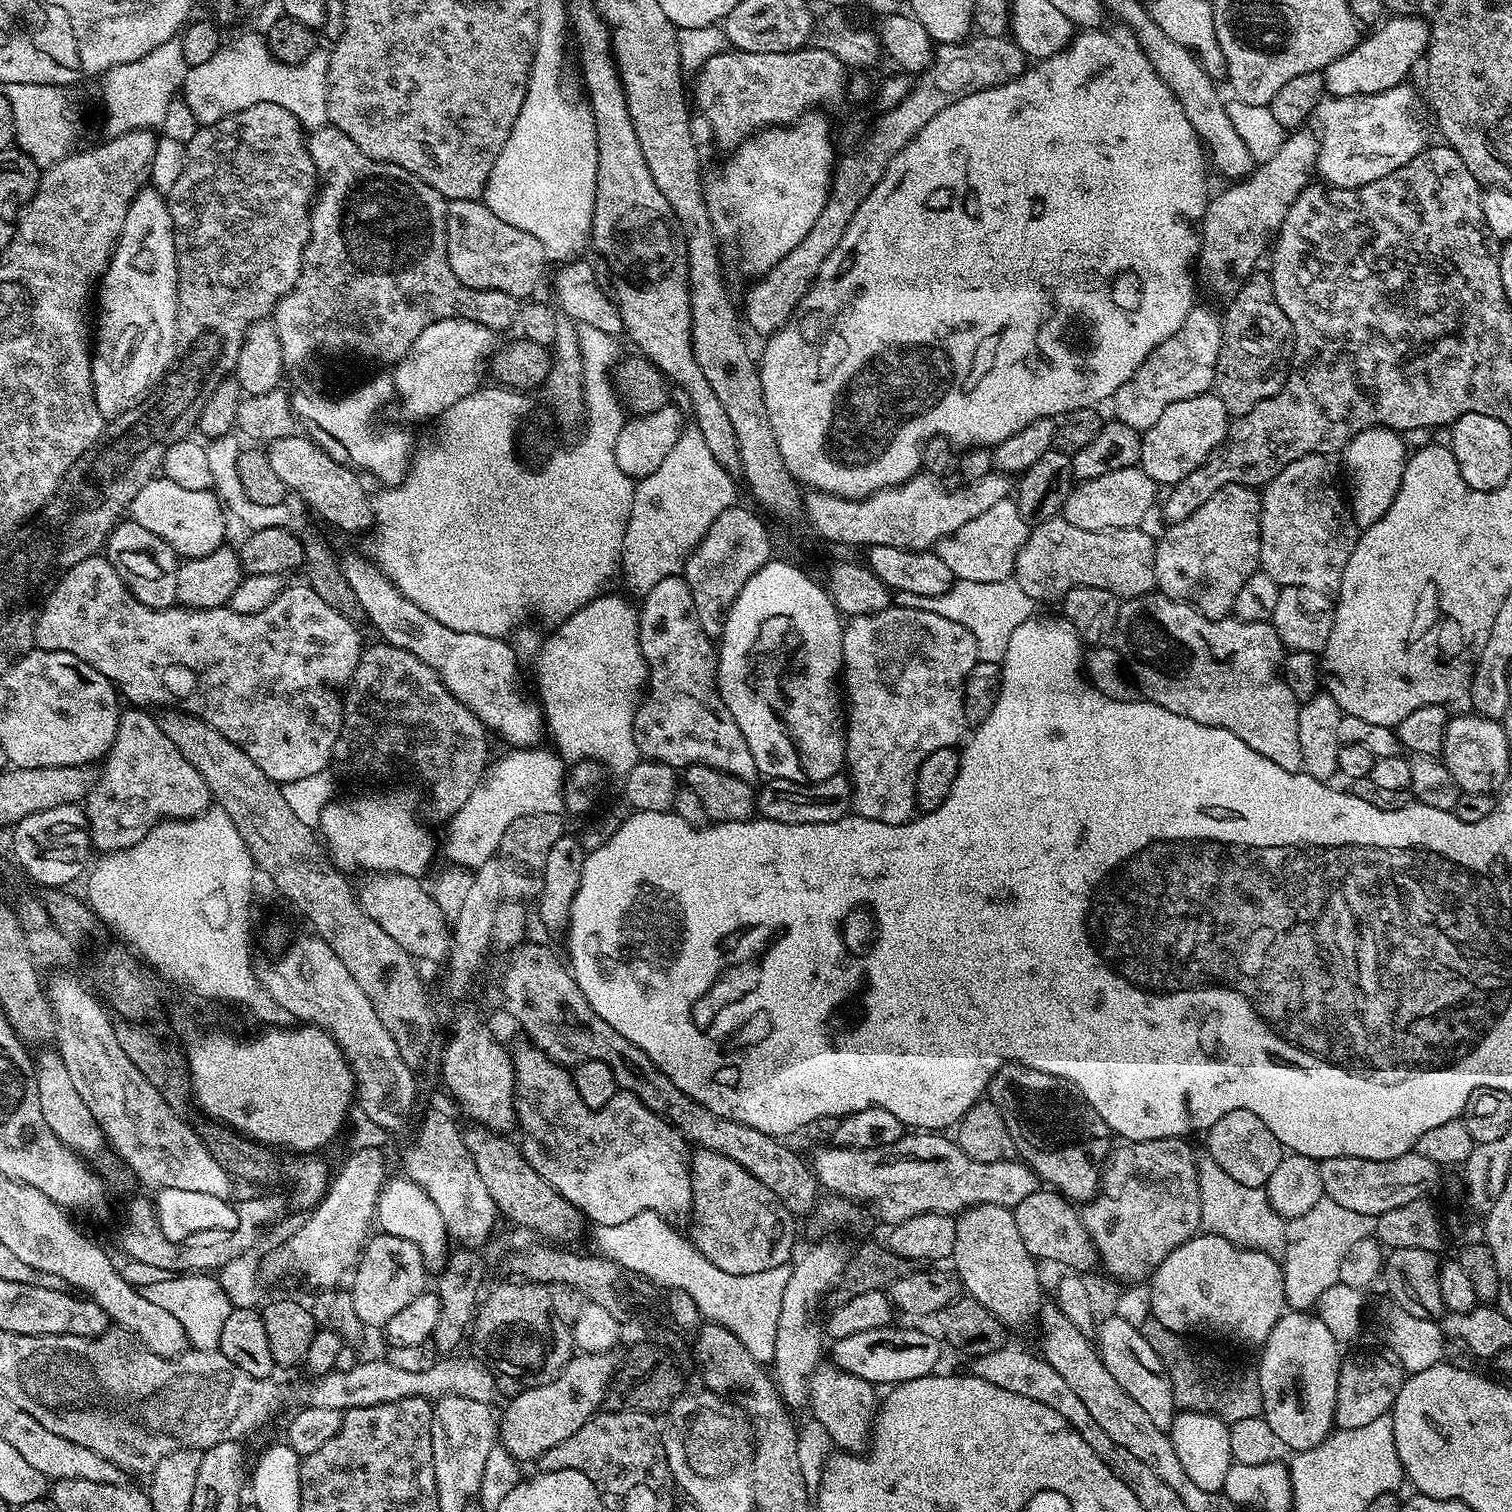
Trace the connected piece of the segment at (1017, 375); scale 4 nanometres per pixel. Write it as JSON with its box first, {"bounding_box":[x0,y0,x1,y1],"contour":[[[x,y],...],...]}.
{"bounding_box":[758,26,1210,500],"contour":[[[1101,26],[1077,31],[1073,35],[1072,43],[1066,45],[1061,52],[1045,60],[1035,61],[1031,66],[1025,67],[1022,75],[1014,77],[1010,82],[999,84],[997,88],[987,88],[970,94],[946,106],[942,111],[936,112],[934,118],[930,118],[930,122],[926,122],[926,126],[918,130],[915,138],[888,163],[883,178],[874,186],[874,190],[870,190],[870,194],[866,194],[866,198],[862,198],[858,210],[854,210],[854,216],[850,218],[838,246],[834,246],[832,253],[822,262],[816,279],[812,282],[810,295],[802,308],[805,316],[797,315],[795,319],[763,341],[764,357],[759,357],[758,360],[762,398],[766,402],[766,414],[774,430],[774,438],[778,442],[782,462],[786,466],[788,475],[797,485],[809,484],[807,486],[809,489],[828,492],[831,496],[841,496],[847,500],[863,500],[864,497],[883,488],[904,484],[921,471],[920,455],[924,452],[924,444],[926,448],[934,436],[943,436],[951,443],[953,440],[957,444],[955,447],[960,450],[995,446],[1010,438],[1010,434],[1018,434],[1022,426],[1030,426],[1030,422],[1038,418],[1060,418],[1079,408],[1096,408],[1103,400],[1104,403],[1111,401],[1118,386],[1125,384],[1134,375],[1138,366],[1146,362],[1148,355],[1159,344],[1166,342],[1166,338],[1170,338],[1178,330],[1182,330],[1182,322],[1186,322],[1194,306],[1192,295],[1196,292],[1195,286],[1192,285],[1192,272],[1194,276],[1194,265],[1200,255],[1201,235],[1197,222],[1204,217],[1204,208],[1210,199],[1208,180],[1204,177],[1206,149],[1194,126],[1190,126],[1190,118],[1186,118],[1186,110],[1180,105],[1178,98],[1174,98],[1166,82],[1158,78],[1150,58],[1146,58],[1146,54],[1140,49],[1136,35],[1123,26],[1108,27]]]}

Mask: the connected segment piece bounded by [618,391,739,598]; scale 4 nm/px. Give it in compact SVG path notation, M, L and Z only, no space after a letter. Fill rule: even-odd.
M677 391L674 396L680 413L685 414L686 422L677 433L676 441L672 444L666 456L650 475L641 477L633 487L630 518L620 555L620 579L622 578L627 590L636 598L643 598L646 593L662 582L662 579L674 577L683 573L684 564L689 554L700 544L702 538L709 532L710 526L717 521L718 515L737 505L738 488L735 477L714 460L710 446L699 429L698 422L692 417L693 404L690 396Z

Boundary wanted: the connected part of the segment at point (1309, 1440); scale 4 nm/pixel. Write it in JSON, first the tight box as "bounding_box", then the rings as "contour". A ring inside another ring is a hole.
{"bounding_box":[1262,1311,1341,1452],"contour":[[[1285,1311],[1284,1317],[1274,1326],[1274,1330],[1270,1330],[1268,1339],[1262,1345],[1262,1351],[1268,1356],[1276,1356],[1276,1360],[1280,1364],[1293,1364],[1297,1368],[1294,1372],[1294,1380],[1297,1385],[1304,1384],[1308,1380],[1307,1368],[1311,1366],[1316,1371],[1316,1376],[1321,1380],[1320,1389],[1315,1392],[1314,1389],[1308,1388],[1304,1392],[1304,1396],[1308,1401],[1305,1402],[1304,1408],[1308,1412],[1304,1412],[1301,1416],[1273,1416],[1267,1417],[1268,1422],[1277,1441],[1281,1445],[1284,1444],[1291,1450],[1296,1452],[1305,1452],[1311,1448],[1317,1448],[1319,1444],[1328,1439],[1334,1428],[1334,1421],[1329,1405],[1323,1404],[1320,1400],[1331,1401],[1334,1396],[1333,1388],[1341,1363],[1340,1356],[1341,1345],[1334,1338],[1334,1334],[1330,1334],[1330,1330],[1326,1326],[1326,1322],[1322,1322],[1319,1315],[1313,1314],[1311,1311]],[[1317,1396],[1320,1400],[1312,1400]],[[1317,1412],[1317,1416],[1314,1413]]]}

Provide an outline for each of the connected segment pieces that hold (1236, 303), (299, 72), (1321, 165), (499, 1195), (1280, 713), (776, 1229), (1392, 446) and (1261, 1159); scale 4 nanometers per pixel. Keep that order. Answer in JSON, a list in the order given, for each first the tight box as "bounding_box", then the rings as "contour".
[{"bounding_box":[1212,271,1290,418],"contour":[[[1253,271],[1243,280],[1239,290],[1227,301],[1228,309],[1222,312],[1222,339],[1218,362],[1214,366],[1212,388],[1232,418],[1250,414],[1258,402],[1278,394],[1290,371],[1290,318],[1282,314],[1282,306],[1278,306],[1274,298],[1271,275],[1260,271]]]},{"bounding_box":[182,30,328,130],"contour":[[[251,30],[232,45],[221,47],[210,62],[188,69],[182,99],[200,126],[213,124],[246,106],[272,102],[298,118],[305,129],[315,130],[328,124],[328,52],[317,50],[301,64],[279,64],[270,54],[267,39]]]},{"bounding_box":[1314,82,1424,188],"contour":[[[1405,82],[1378,94],[1328,96],[1321,100],[1314,113],[1315,123],[1320,123],[1315,171],[1323,183],[1333,184],[1335,188],[1361,188],[1364,184],[1386,178],[1386,174],[1398,170],[1398,166],[1406,166],[1410,158],[1424,151],[1424,128],[1416,117],[1416,92],[1410,84]]]},{"bounding_box":[462,1126,586,1246],"contour":[[[468,1126],[463,1129],[462,1135],[486,1190],[490,1190],[490,1198],[494,1198],[497,1211],[503,1217],[509,1216],[517,1229],[536,1231],[548,1239],[545,1241],[560,1246],[571,1245],[568,1243],[583,1230],[586,1218],[562,1194],[558,1194],[558,1190],[554,1190],[554,1186],[550,1186],[550,1182],[546,1182],[534,1166],[530,1166],[523,1151],[517,1145],[515,1148],[507,1135],[488,1128]]]},{"bounding_box":[1114,590,1302,772],"contour":[[[1153,590],[1121,603],[1114,636],[1120,640],[1140,640],[1140,657],[1130,664],[1130,676],[1143,699],[1162,706],[1162,710],[1170,710],[1170,714],[1230,730],[1234,738],[1242,738],[1250,750],[1262,754],[1262,758],[1270,758],[1274,766],[1282,766],[1282,770],[1291,772],[1301,771],[1302,746],[1298,742],[1300,704],[1281,676],[1281,659],[1286,649],[1269,621],[1211,620],[1185,600],[1175,600]]]},{"bounding_box":[690,1147,797,1274],"contour":[[[697,1147],[691,1153],[690,1171],[692,1174],[692,1215],[690,1217],[692,1233],[690,1233],[690,1239],[703,1256],[710,1258],[710,1262],[714,1262],[714,1266],[718,1266],[718,1270],[726,1270],[726,1274],[762,1274],[762,1270],[774,1270],[778,1266],[788,1264],[793,1259],[792,1251],[796,1248],[797,1221],[794,1219],[792,1212],[786,1210],[786,1206],[782,1206],[779,1198],[770,1190],[766,1190],[766,1186],[762,1182],[758,1182],[758,1178],[754,1178],[754,1174],[750,1174],[738,1162],[718,1154],[714,1150],[701,1147]]]},{"bounding_box":[1343,428,1406,530],"contour":[[[1367,428],[1353,436],[1349,444],[1344,445],[1343,456],[1344,472],[1348,475],[1346,503],[1356,527],[1363,530],[1374,526],[1374,522],[1378,522],[1378,518],[1386,514],[1390,502],[1394,502],[1394,494],[1398,494],[1406,459],[1404,437],[1390,428]]]},{"bounding_box":[1206,1110,1286,1188],"contour":[[[1230,1110],[1230,1114],[1218,1118],[1218,1122],[1207,1129],[1207,1136],[1206,1151],[1212,1155],[1214,1162],[1218,1162],[1218,1166],[1222,1166],[1222,1170],[1226,1170],[1226,1174],[1230,1174],[1230,1178],[1242,1182],[1242,1186],[1264,1188],[1286,1155],[1284,1145],[1274,1138],[1270,1126],[1266,1126],[1258,1114],[1250,1114],[1250,1110]]]}]

